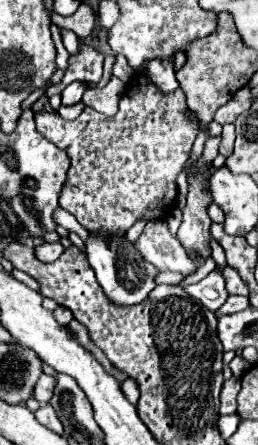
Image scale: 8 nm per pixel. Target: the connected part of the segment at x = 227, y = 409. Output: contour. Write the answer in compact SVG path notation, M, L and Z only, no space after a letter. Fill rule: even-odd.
M236 377L224 381L222 393L220 393L220 415L232 415L236 413L236 395L240 391L240 381Z

